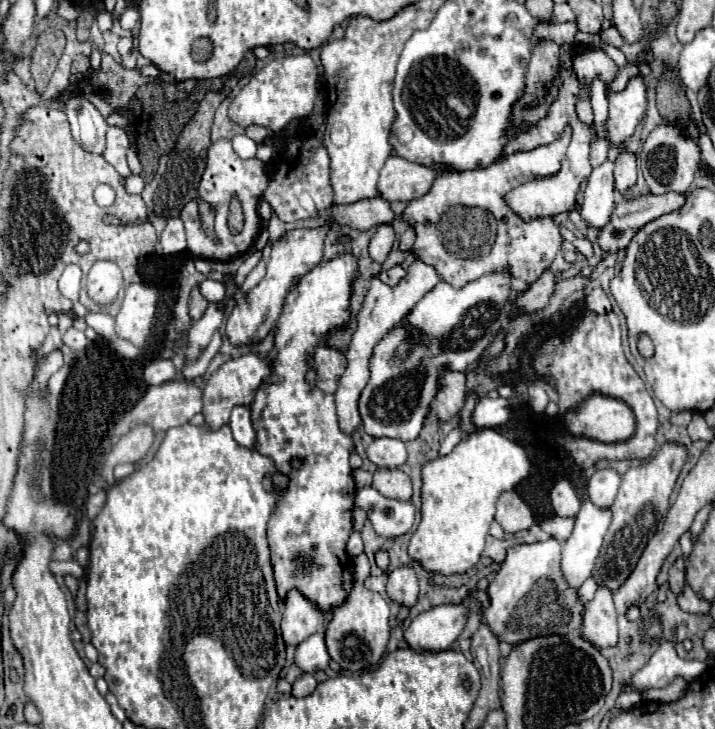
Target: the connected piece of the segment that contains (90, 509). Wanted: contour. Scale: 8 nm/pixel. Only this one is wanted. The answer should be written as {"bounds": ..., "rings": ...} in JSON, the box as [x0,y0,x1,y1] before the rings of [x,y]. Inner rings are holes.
{"bounds":[86,490,106,520],"rings":[[[104,490],[96,492],[94,496],[90,496],[90,498],[86,500],[86,516],[88,516],[90,520],[100,512],[100,508],[104,506],[104,500],[106,500],[106,492],[104,492]]]}

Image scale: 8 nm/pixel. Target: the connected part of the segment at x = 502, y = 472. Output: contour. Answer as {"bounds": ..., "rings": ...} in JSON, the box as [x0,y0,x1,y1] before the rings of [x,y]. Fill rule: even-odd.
{"bounds":[408,428,530,574],"rings":[[[480,428],[464,438],[448,456],[440,456],[422,468],[422,522],[412,534],[408,554],[426,570],[438,574],[466,572],[478,564],[484,550],[488,526],[494,520],[494,504],[504,490],[512,490],[530,474],[530,460],[524,448],[494,428]]]}

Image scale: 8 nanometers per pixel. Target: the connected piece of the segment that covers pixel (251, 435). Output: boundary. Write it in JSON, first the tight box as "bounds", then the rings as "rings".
{"bounds":[230,406,256,448],"rings":[[[236,406],[230,416],[230,428],[234,434],[234,440],[242,448],[256,448],[256,432],[250,420],[250,410],[244,406]]]}

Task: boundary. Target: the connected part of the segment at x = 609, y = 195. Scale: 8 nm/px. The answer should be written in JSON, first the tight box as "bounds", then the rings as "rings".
{"bounds":[582,162,616,228],"rings":[[[604,162],[598,168],[592,170],[588,178],[588,186],[584,190],[584,202],[582,202],[582,218],[594,226],[602,228],[612,214],[612,208],[616,204],[616,186],[612,176],[612,162]]]}

